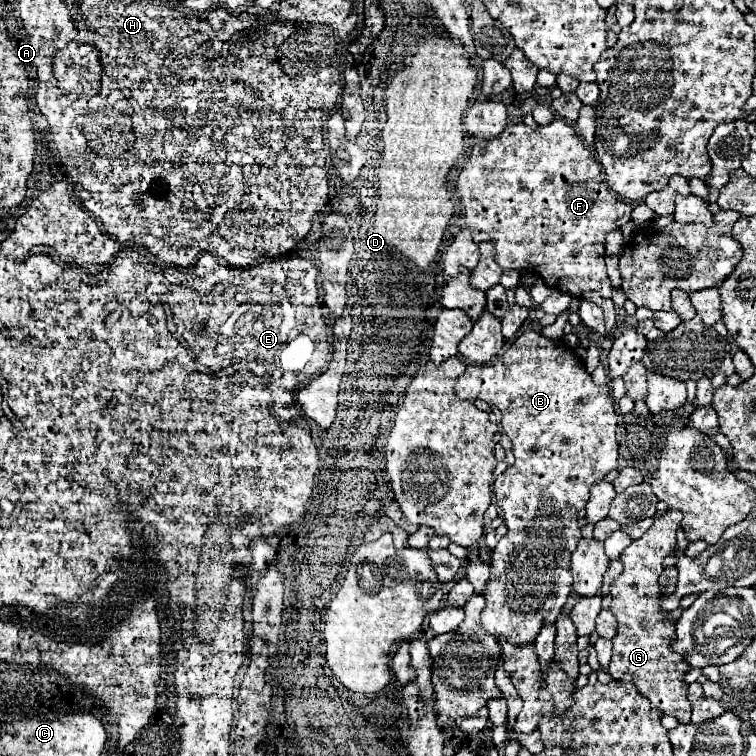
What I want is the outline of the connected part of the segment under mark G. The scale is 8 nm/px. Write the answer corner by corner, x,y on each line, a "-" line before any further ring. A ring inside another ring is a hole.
668,511
666,515
658,517
640,539
626,547
620,557
624,571
610,585
610,609
618,619
618,633
612,639
614,653
608,673
618,681
634,683
638,691
642,691
642,695
648,697
664,715
676,717
678,723
690,723
692,705
686,697
688,685
682,681
684,673
690,671
690,665
686,665
684,657
678,657
678,653
672,651
674,623
666,621
662,617
662,609
658,607
658,577
662,573
662,559
674,551
680,521
680,511

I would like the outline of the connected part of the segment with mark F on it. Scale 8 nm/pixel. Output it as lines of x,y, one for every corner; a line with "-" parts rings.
554,119
550,125
546,127
538,127
538,131
532,131
526,123
518,123
518,125
506,125
506,129
496,137
496,139
490,139
490,141
478,141
472,149
472,155
466,163
466,167
460,171
460,177
458,177
458,185
456,185
456,191
460,195
460,201
462,201
462,209
464,209
464,219
466,219
466,227
470,229
472,233
472,239
476,243
482,243
482,241
492,241
494,247
496,247
496,261
502,269
526,269
530,273
536,273
538,277
542,277
542,281
552,287
552,289
558,289
558,291
564,291
564,293
570,293
574,297
580,297
588,291
596,291
600,293
602,297
610,297
612,295
612,285
610,285
610,279
606,275
606,265
604,265
604,239
610,231
614,229
620,229
624,223
630,221
630,213
632,213
632,205
624,203
620,199
618,193
614,193
608,185
606,185
606,179
604,179
604,173
602,173
602,167
600,163
596,161
596,157
592,155
592,151
584,145
584,141
576,135
576,131
564,123
562,119

